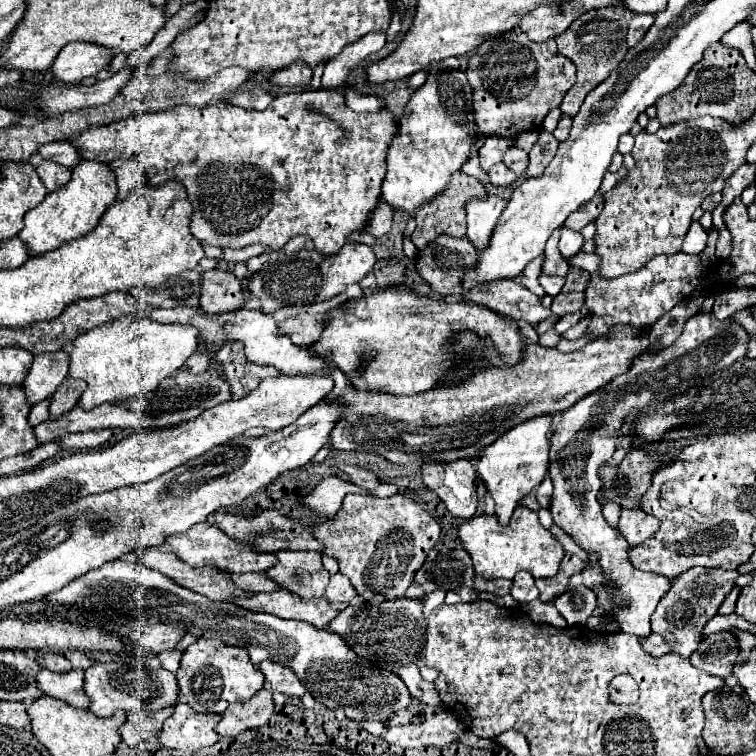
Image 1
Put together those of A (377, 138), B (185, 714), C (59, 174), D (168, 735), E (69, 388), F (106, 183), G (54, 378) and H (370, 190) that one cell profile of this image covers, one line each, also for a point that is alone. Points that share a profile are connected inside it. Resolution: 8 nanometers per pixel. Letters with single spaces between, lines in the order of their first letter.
A H
B D
C
E
F
G

